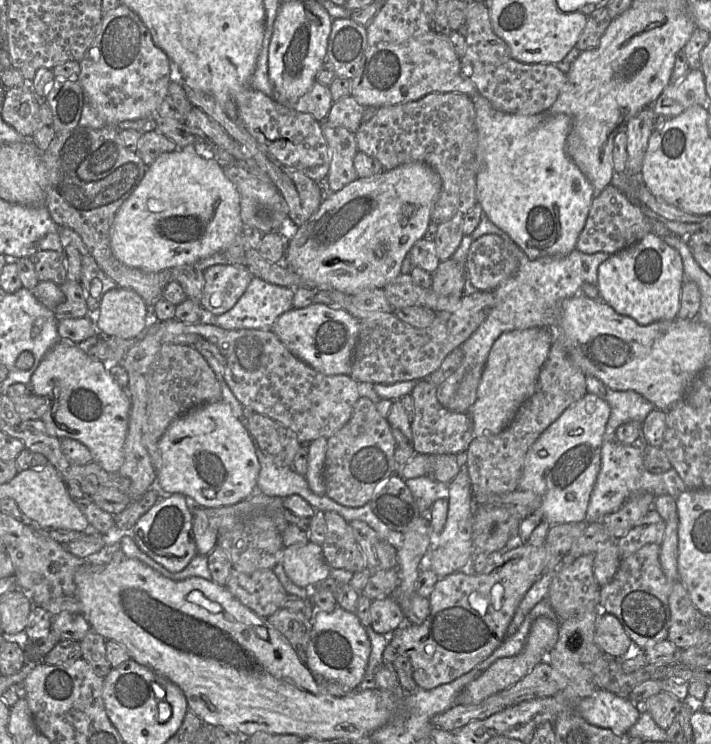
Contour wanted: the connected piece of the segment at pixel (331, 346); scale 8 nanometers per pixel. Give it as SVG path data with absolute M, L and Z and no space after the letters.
M323 303L291 309L278 317L272 331L297 358L325 375L350 375L352 358L359 334L359 320L345 309L335 309Z

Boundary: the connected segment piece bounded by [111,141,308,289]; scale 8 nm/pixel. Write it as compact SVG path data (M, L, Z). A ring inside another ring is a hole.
M199 141L195 145L163 153L148 166L137 188L116 213L111 228L111 246L115 257L129 267L146 272L160 272L195 263L217 252L223 253L232 245L244 245L245 266L254 277L292 289L308 287L286 265L269 262L259 255L257 249L247 247L243 241L245 225L241 218L240 195L226 177L223 166L206 154L206 147L204 142Z

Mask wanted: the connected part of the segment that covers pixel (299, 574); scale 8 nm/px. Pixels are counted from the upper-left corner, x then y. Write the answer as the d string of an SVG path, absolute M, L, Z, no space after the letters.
M312 542L284 547L282 565L287 577L302 588L330 577L321 546Z

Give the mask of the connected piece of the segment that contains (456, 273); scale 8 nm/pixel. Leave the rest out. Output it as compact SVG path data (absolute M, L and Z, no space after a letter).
M452 258L440 261L437 270L432 274L432 290L441 296L461 295L464 293L468 273L465 263L461 264Z

